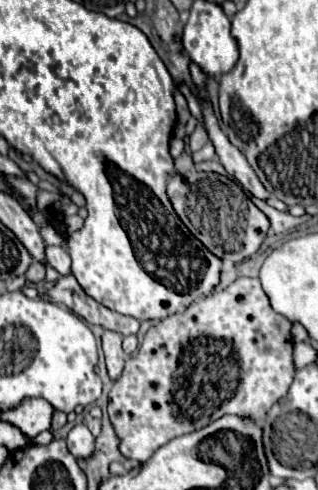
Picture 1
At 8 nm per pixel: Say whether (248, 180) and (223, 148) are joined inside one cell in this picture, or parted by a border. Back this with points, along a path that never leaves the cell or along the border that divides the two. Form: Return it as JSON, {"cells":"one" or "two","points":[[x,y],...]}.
{"cells":"one","points":[[239,173]]}

